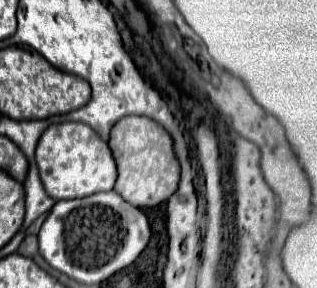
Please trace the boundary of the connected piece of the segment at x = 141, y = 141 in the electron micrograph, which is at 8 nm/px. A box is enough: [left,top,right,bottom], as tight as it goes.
[109,116,179,208]

